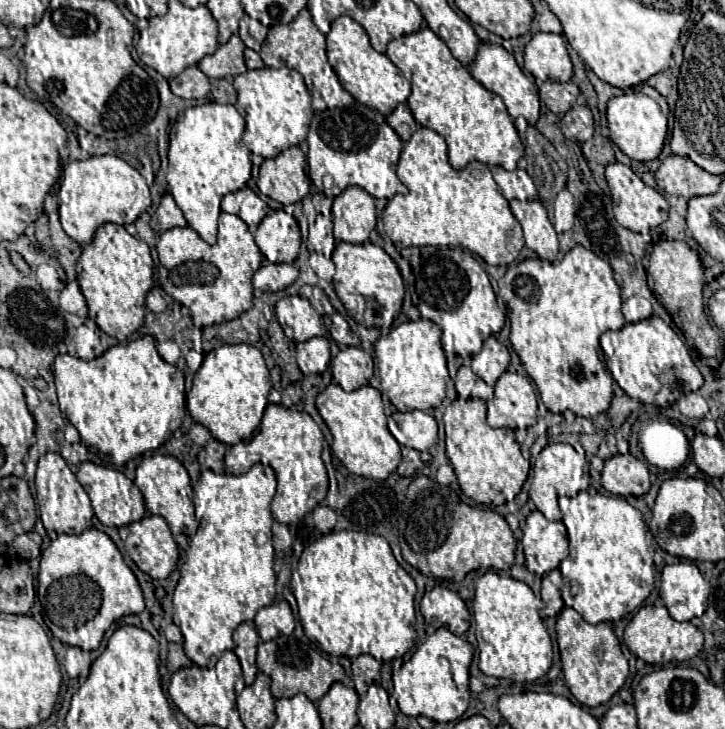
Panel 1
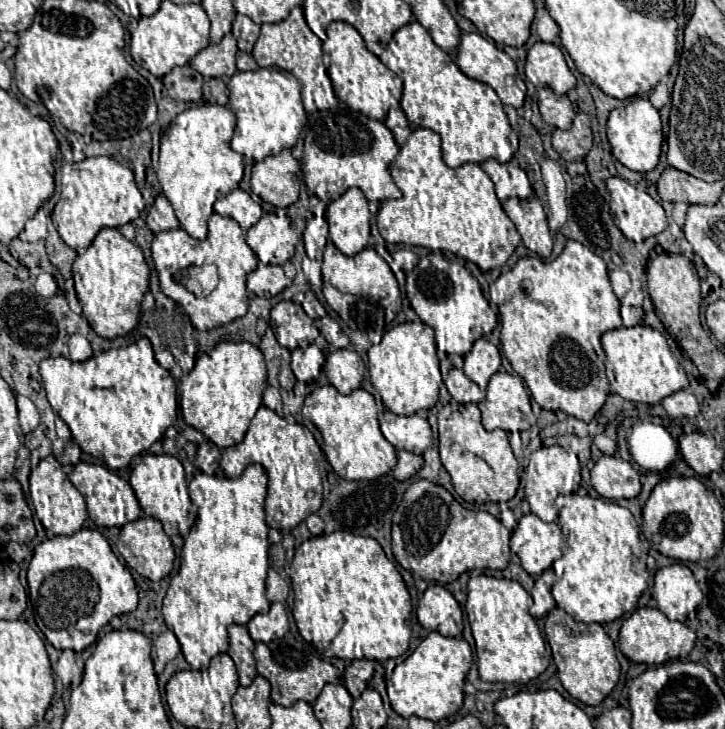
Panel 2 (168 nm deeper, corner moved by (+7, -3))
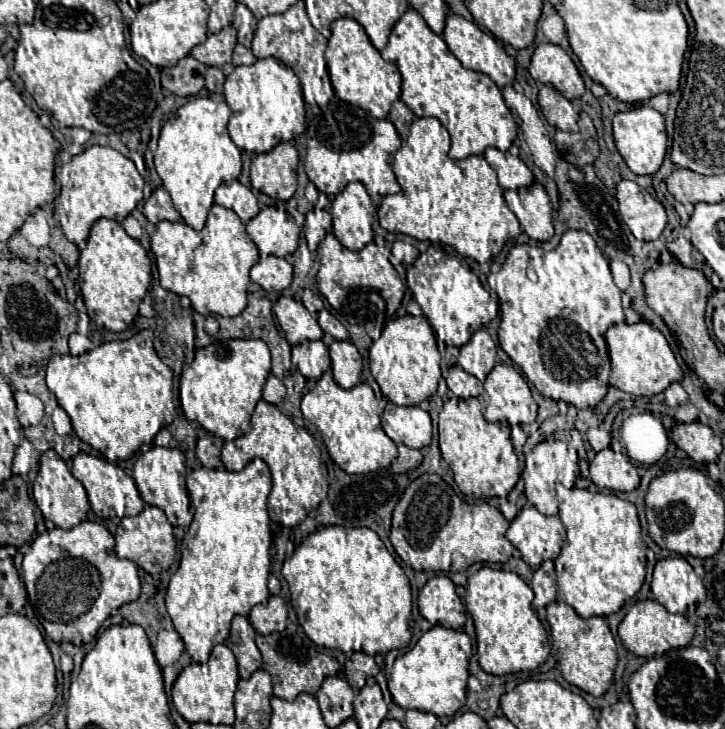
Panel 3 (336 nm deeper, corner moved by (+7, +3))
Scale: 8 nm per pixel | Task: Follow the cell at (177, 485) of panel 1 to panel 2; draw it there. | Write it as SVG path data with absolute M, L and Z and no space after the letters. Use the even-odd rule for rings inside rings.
M145 454L143 460L139 464L135 464L129 482L131 482L131 488L135 490L135 496L143 508L143 512L151 518L157 518L169 536L179 534L185 538L189 534L193 520L195 520L193 502L187 492L187 480L185 480L183 466L175 456Z

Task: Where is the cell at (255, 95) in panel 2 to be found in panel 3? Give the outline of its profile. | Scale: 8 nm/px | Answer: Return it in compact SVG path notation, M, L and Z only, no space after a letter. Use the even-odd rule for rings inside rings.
M263 58L253 66L237 66L225 80L225 102L233 110L227 124L229 136L243 152L269 152L305 130L305 104L299 78L277 58Z

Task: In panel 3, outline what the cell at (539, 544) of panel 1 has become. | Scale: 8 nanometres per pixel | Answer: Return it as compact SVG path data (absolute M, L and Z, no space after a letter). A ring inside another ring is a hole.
M535 506L523 508L507 530L507 540L521 552L521 558L539 568L545 560L555 560L563 546L563 524L557 516L545 516Z

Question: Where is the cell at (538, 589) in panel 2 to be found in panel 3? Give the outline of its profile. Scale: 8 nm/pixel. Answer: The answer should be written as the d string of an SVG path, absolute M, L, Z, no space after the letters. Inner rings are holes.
M553 560L543 562L543 564L535 570L533 580L531 580L531 588L533 588L533 592L535 592L533 610L555 602L557 590L555 590L555 566L553 566Z

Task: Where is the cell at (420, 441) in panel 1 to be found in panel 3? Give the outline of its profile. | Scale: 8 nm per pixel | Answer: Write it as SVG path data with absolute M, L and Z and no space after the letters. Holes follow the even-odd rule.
M389 402L381 416L381 424L395 444L411 448L425 448L431 444L431 418L419 406L395 406Z

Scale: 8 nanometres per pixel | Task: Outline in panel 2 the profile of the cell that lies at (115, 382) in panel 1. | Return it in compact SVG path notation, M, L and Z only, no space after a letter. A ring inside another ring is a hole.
M141 338L125 348L101 352L99 356L93 356L85 362L73 362L61 356L47 358L41 362L39 372L47 390L49 404L69 426L73 440L81 446L83 452L89 452L95 458L103 460L111 470L125 468L133 456L147 452L151 444L161 440L167 428L177 422L179 405L175 380L165 368L157 364L151 342L147 338Z

